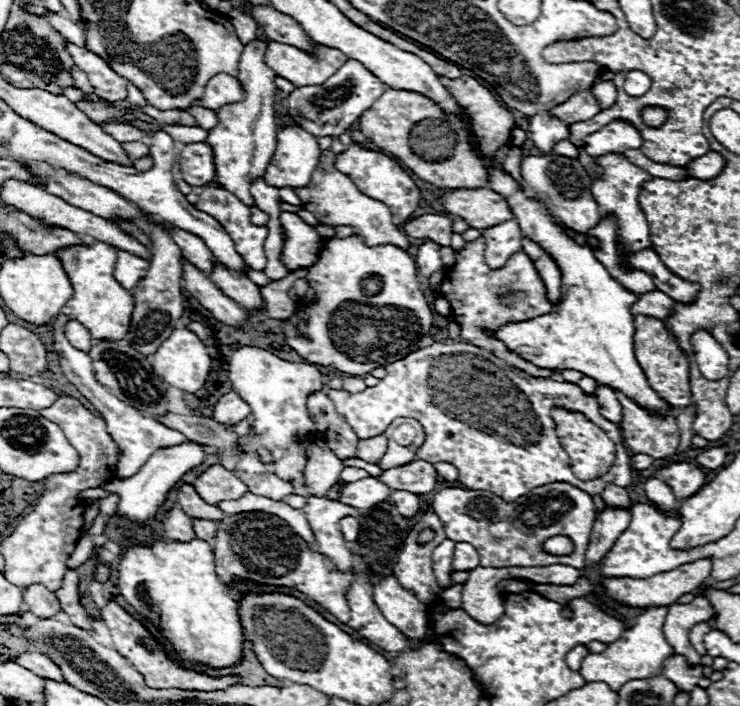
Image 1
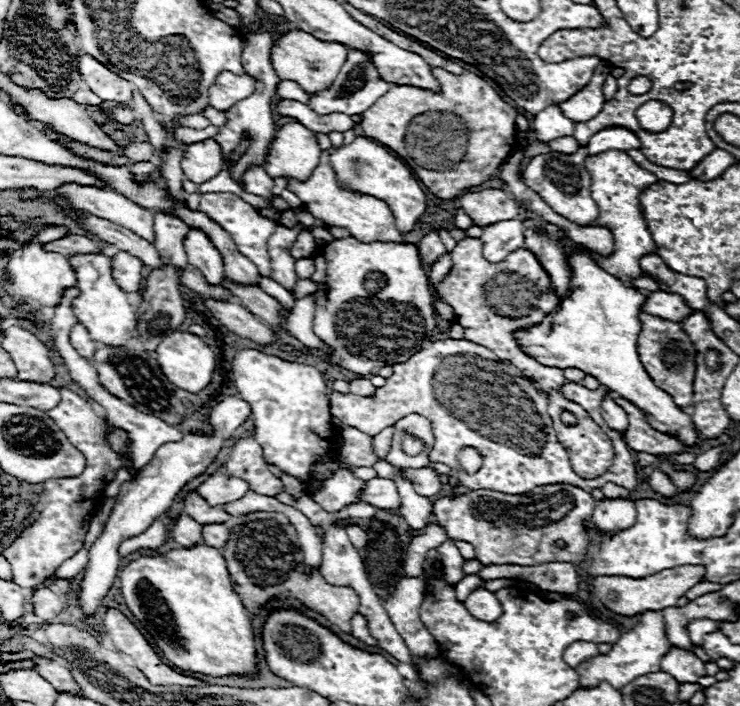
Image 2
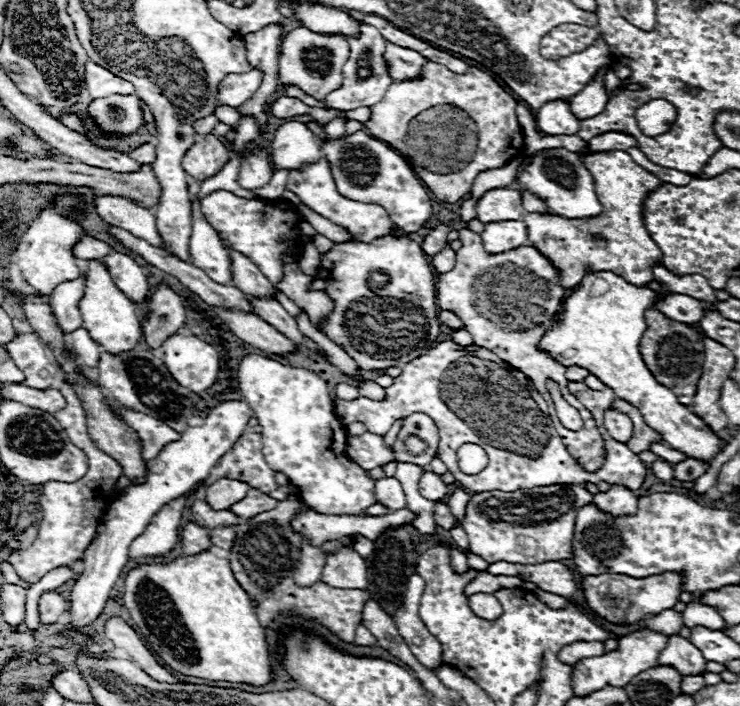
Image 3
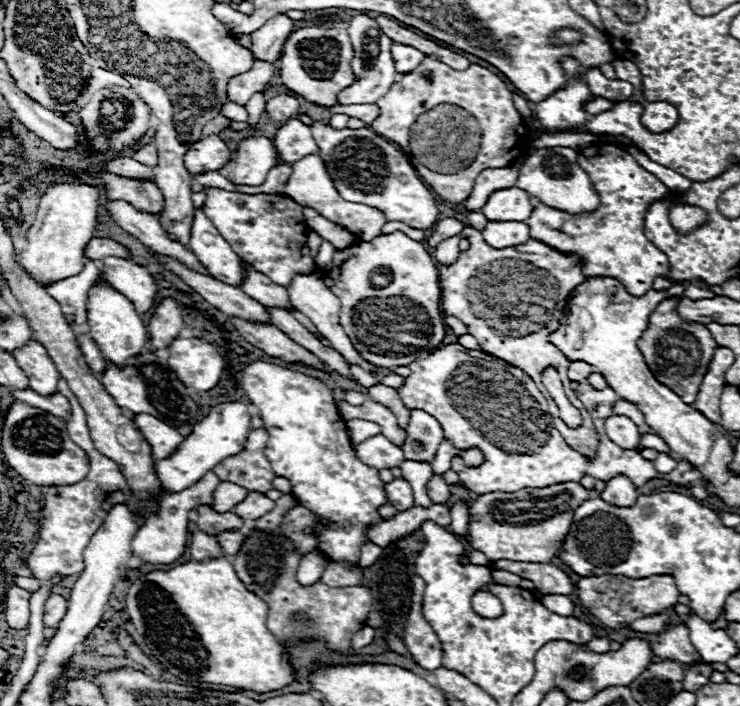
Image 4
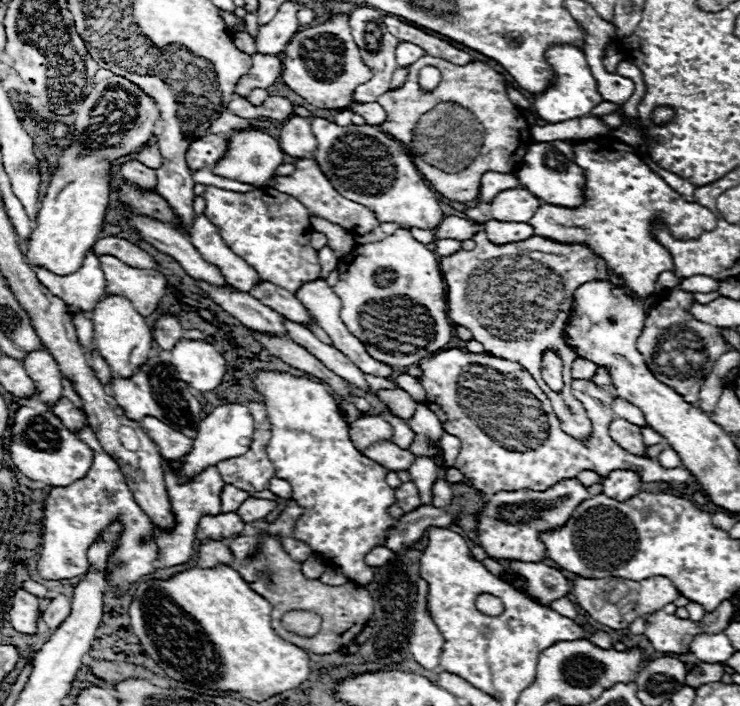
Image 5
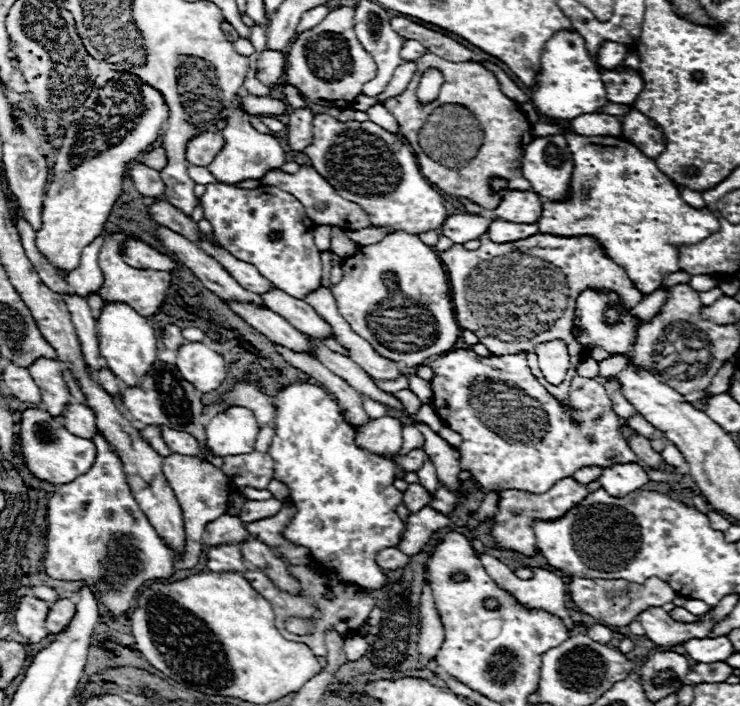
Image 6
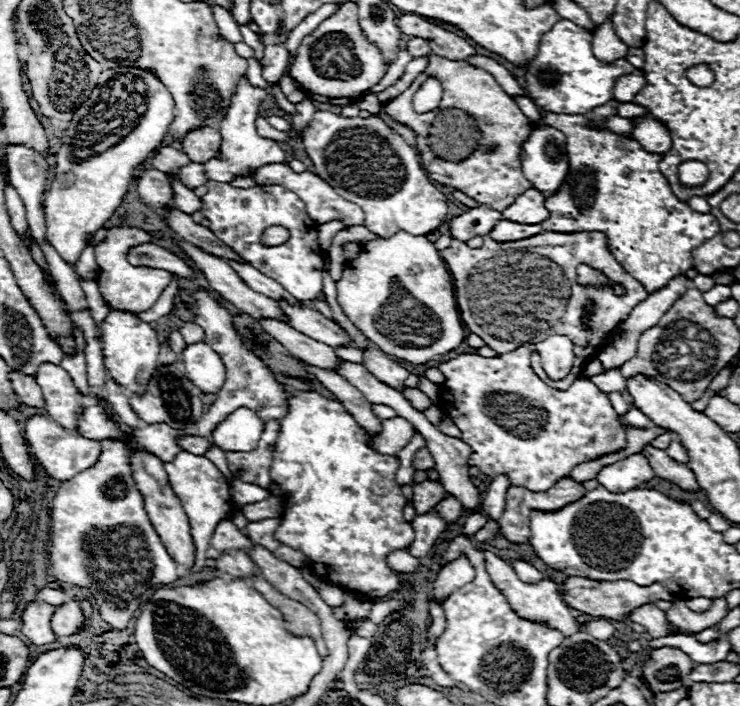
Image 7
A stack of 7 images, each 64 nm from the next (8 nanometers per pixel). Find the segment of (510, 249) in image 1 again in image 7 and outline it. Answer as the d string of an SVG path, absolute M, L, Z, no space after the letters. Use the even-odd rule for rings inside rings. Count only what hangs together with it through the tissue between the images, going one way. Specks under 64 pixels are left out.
M500 220L490 236L496 240L496 242L514 242L514 240L524 240L524 238L530 238L530 236L536 236L536 234L542 234L542 226L540 224L518 224L518 222L512 222L512 220Z

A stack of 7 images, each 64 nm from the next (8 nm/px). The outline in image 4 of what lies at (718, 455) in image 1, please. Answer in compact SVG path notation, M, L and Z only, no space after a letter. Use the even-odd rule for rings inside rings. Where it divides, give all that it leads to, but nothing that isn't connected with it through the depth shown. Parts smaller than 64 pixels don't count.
M446 344L408 368L412 374L406 376L406 384L400 388L404 404L410 410L422 408L430 412L442 424L444 436L452 440L456 448L482 450L482 466L466 466L462 458L454 458L454 470L460 474L462 486L476 494L498 490L516 492L522 488L546 488L560 482L578 482L582 474L590 474L604 482L616 474L624 474L636 486L642 486L652 478L664 478L676 484L688 484L702 478L702 474L684 460L678 462L674 472L660 474L654 468L654 462L642 458L640 452L616 446L604 432L606 416L612 416L612 406L618 400L612 388L596 390L588 382L572 382L572 390L580 394L580 400L590 412L598 433L596 456L594 460L588 460L580 452L572 450L554 428L554 418L548 414L544 394L520 368L514 368L512 364L506 364L482 350L464 350L460 344Z

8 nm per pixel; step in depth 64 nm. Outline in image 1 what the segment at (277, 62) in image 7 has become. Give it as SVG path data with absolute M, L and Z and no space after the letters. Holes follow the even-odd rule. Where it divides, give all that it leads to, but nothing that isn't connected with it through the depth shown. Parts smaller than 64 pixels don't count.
M220 72L214 78L210 78L210 82L206 84L204 98L200 100L200 106L216 110L218 106L238 102L244 96L246 96L246 86L236 76Z

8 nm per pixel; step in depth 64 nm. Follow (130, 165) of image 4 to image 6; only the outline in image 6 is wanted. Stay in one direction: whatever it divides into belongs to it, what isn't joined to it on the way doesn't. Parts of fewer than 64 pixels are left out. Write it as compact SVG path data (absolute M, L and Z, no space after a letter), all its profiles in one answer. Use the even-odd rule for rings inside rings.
M134 164L128 170L128 174L130 174L136 190L142 196L152 198L152 200L162 200L164 198L164 182L162 182L158 170L152 170L144 164Z

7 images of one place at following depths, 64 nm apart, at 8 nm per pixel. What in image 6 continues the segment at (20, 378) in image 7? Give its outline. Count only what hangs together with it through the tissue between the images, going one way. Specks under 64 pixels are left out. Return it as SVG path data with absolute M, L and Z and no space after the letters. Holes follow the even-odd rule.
M8 364L8 368L4 368L4 376L2 376L4 384L10 388L12 396L16 396L20 402L30 402L30 404L40 404L40 388L34 384L32 376L28 374L26 368L20 368L16 364Z

